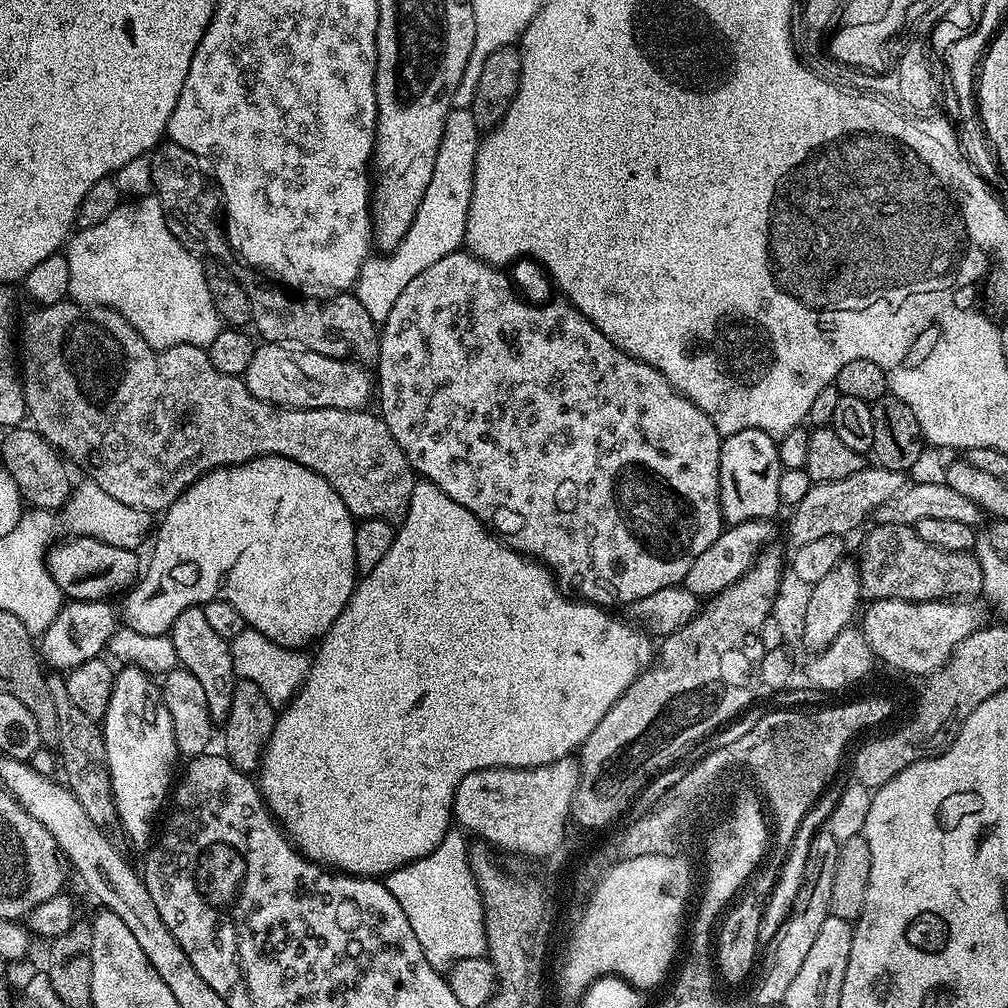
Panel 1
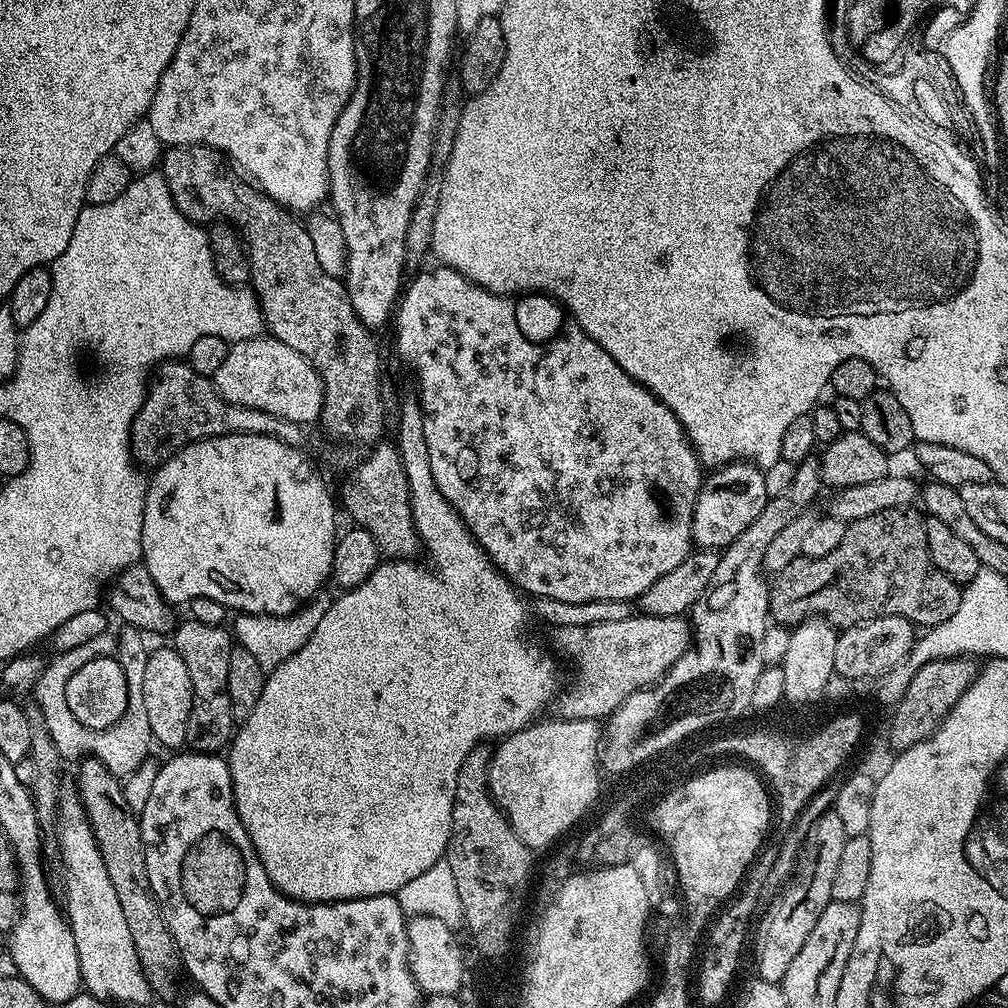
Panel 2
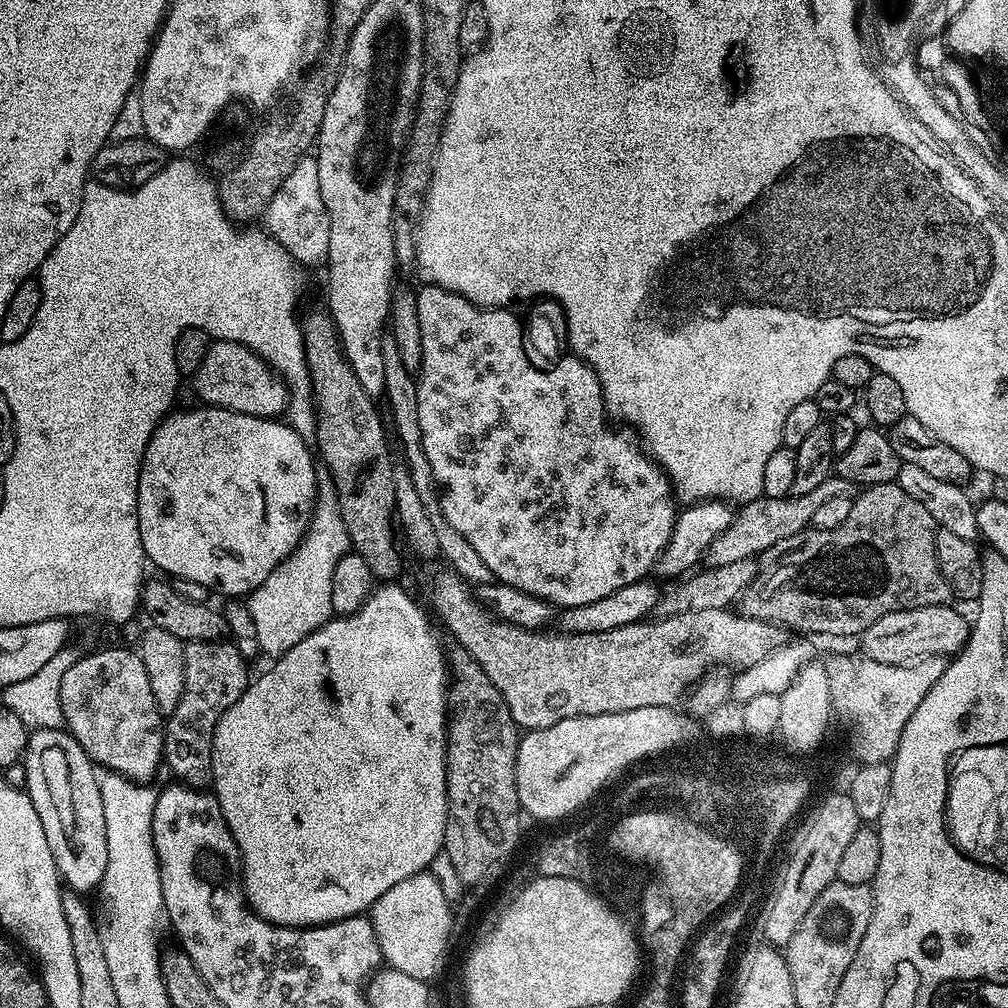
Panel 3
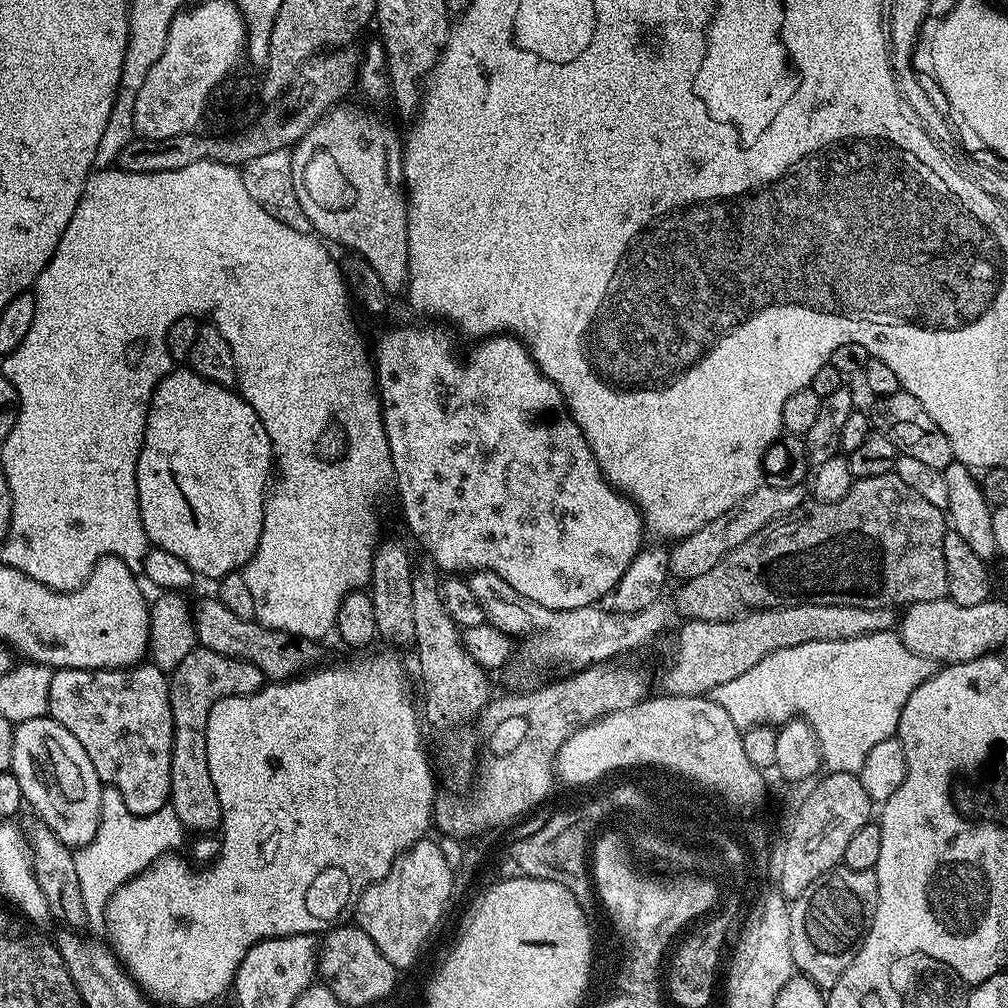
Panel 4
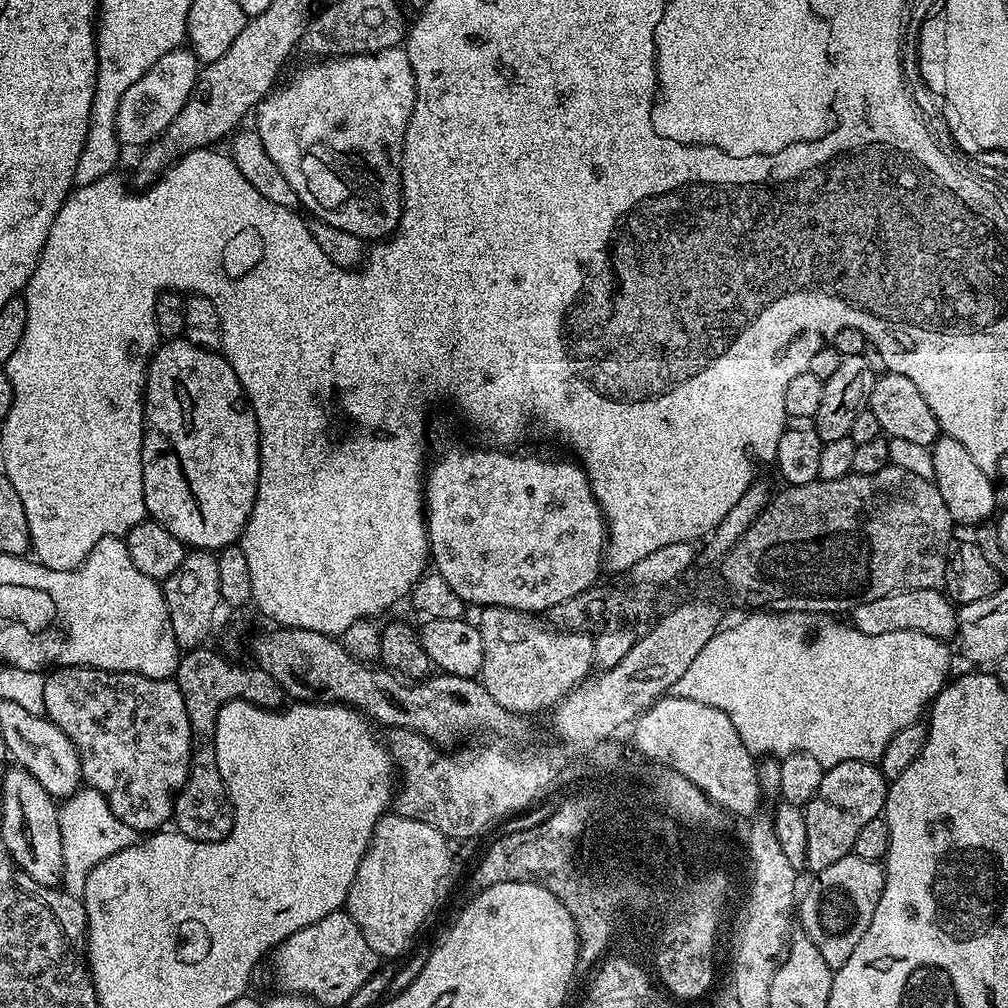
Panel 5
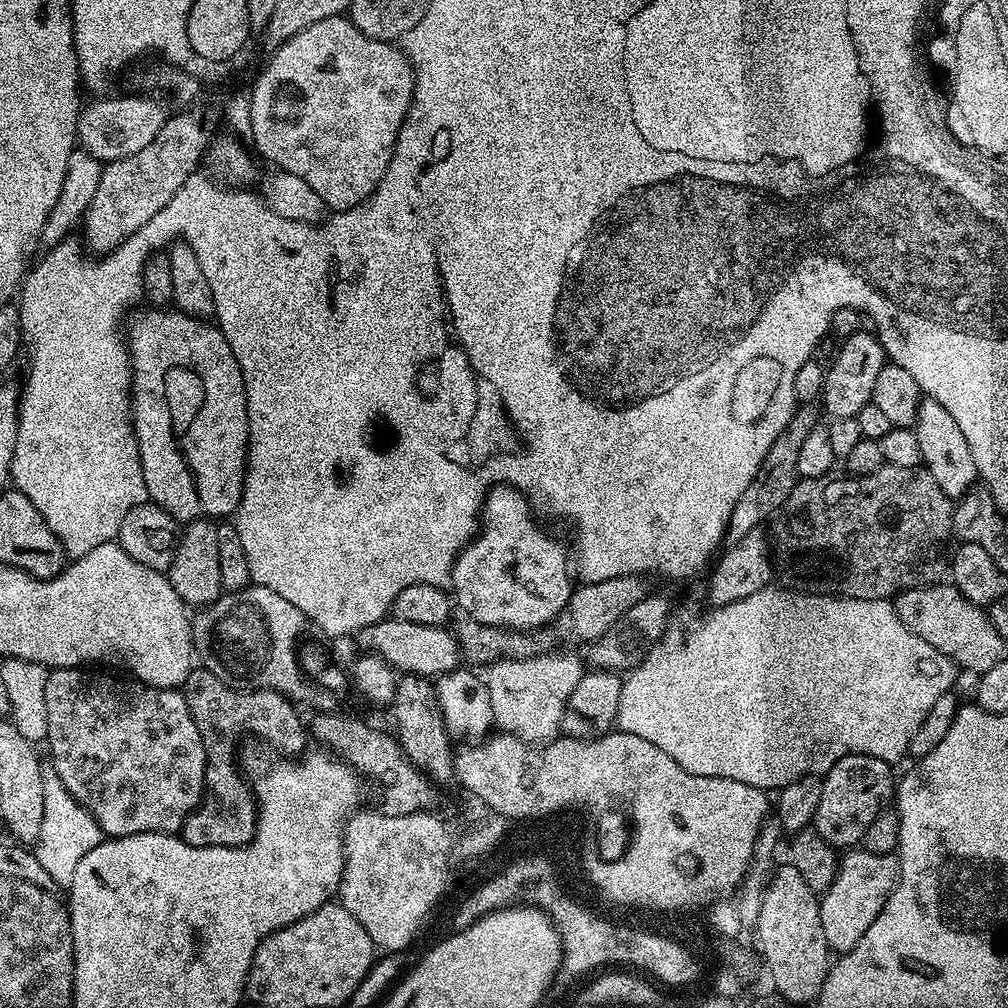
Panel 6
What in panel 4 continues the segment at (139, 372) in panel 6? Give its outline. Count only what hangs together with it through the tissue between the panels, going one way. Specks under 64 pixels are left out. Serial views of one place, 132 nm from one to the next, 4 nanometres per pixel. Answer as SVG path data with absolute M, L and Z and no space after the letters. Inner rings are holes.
M180 366L177 372L169 371L165 379L161 380L159 388L152 392L152 401L148 403L148 417L144 427L144 442L138 454L138 466L136 467L136 485L138 486L138 502L140 503L140 517L145 534L148 535L149 545L170 550L197 577L209 576L212 582L219 581L220 577L231 572L239 572L243 569L248 560L256 553L258 538L262 534L262 518L264 517L264 501L266 493L270 488L270 480L264 476L273 475L274 457L272 455L272 443L266 436L266 426L258 418L258 414L245 403L239 391L231 387L210 382L202 378L197 372L193 372L191 367Z

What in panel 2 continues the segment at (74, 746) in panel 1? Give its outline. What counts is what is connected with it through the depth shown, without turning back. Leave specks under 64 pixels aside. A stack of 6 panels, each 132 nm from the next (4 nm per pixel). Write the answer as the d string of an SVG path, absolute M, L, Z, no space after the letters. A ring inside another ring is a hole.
M85 757L79 764L78 793L84 806L85 816L91 822L95 840L102 850L110 882L117 891L122 912L129 923L130 936L138 952L140 965L146 974L153 993L159 998L170 998L174 994L173 974L181 969L180 952L173 941L173 936L166 926L164 911L150 885L150 874L146 865L145 843L142 842L140 822L135 811L125 802L121 781L106 770L102 762L92 757Z

